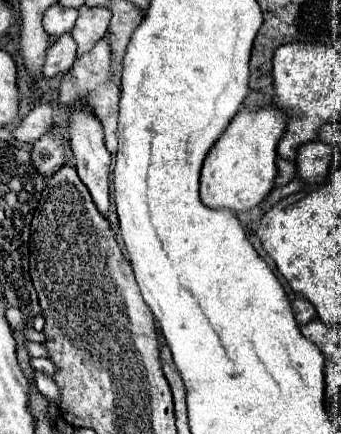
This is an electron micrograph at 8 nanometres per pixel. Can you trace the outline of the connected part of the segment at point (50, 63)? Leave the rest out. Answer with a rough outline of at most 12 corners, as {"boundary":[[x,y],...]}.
{"boundary":[[64,34],[46,54],[44,78],[70,70],[76,42]]}

